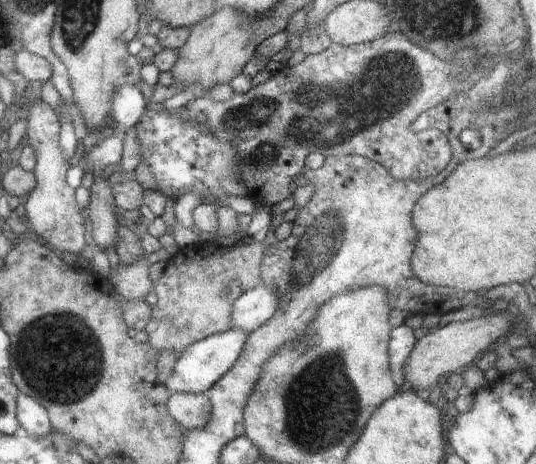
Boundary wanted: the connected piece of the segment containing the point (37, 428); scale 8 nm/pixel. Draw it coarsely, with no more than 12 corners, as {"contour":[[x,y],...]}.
{"contour":[[19,393],[16,407],[22,432],[40,439],[53,430],[47,411]]}

